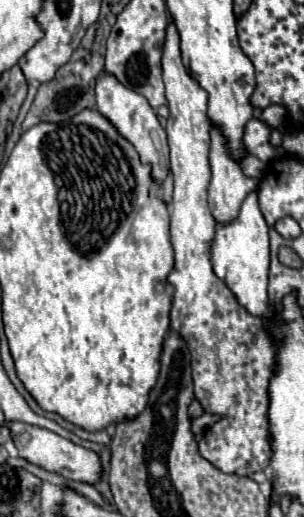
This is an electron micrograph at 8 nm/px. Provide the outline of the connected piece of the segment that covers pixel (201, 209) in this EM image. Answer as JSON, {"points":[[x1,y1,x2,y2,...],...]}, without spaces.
{"points":[[172,17,166,27,166,39,162,47,162,71,166,85,166,99,170,107,170,117,166,123,168,147,170,147,170,163,174,177,174,197,172,197,172,215,170,215,170,239,176,253,176,263,168,281,174,285,174,301,170,309,170,327,180,333,192,353,192,379,194,379,194,395,202,403,204,411,212,409,212,413,222,415,214,427,208,429,204,439,200,441,200,453,214,467,224,473,250,475,256,471,264,471,272,459,272,433,268,423,268,381,272,379,272,371,276,369,276,351,278,343,272,343,262,327,260,317,250,315,232,295,232,291,214,275,210,263,210,241,214,237,214,217,208,207,208,183,210,183,210,163,208,163,208,147,210,147,210,123,206,115,206,95,192,83,188,71,180,61,180,35,176,35,176,27,172,27]]}

